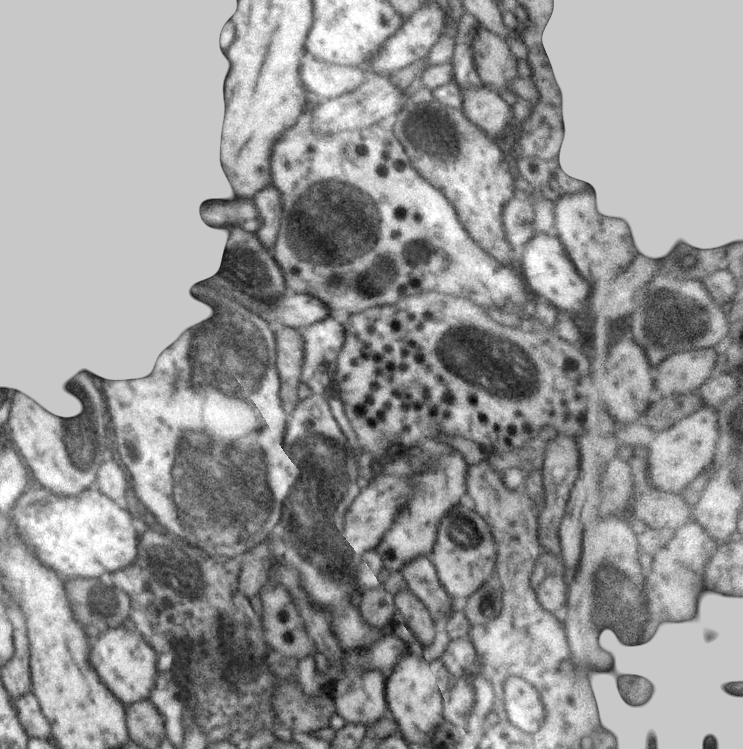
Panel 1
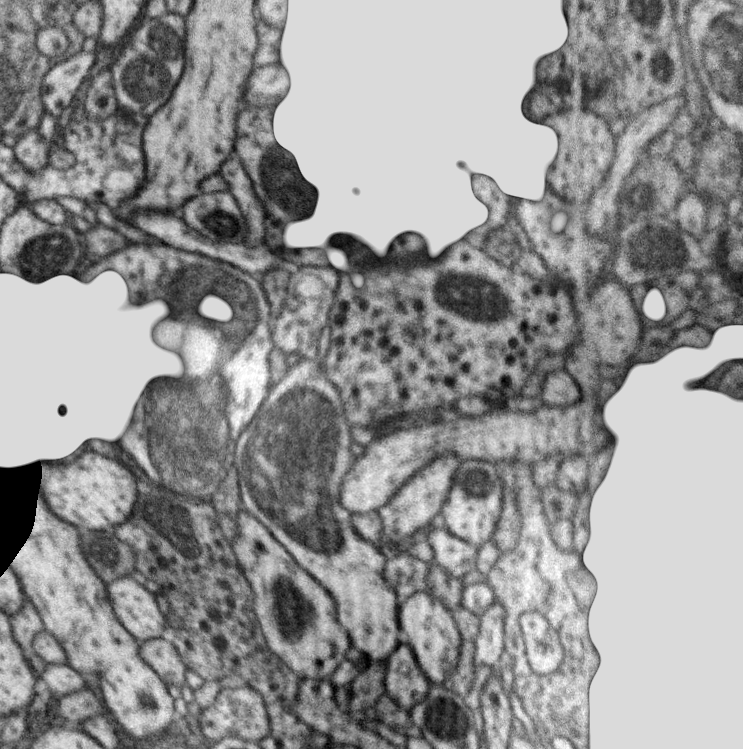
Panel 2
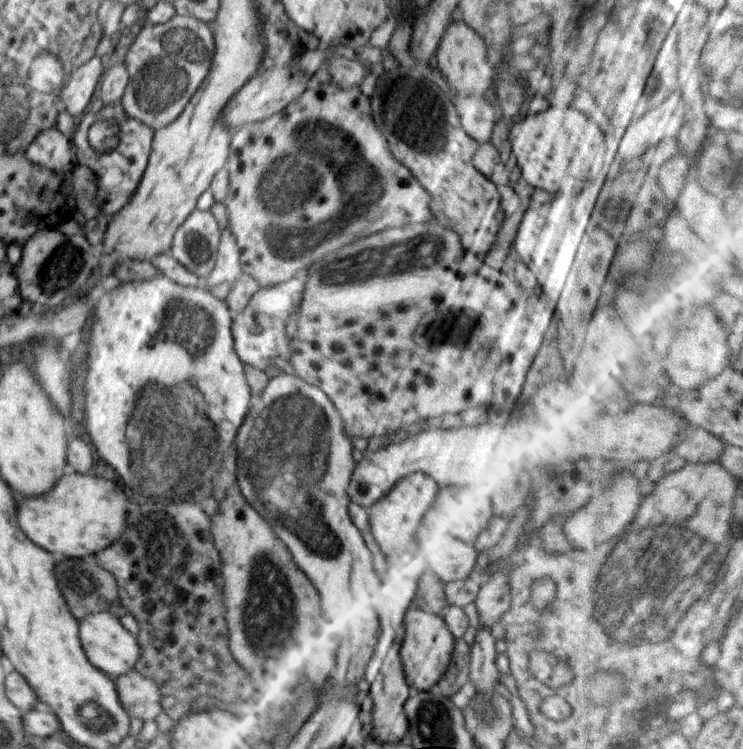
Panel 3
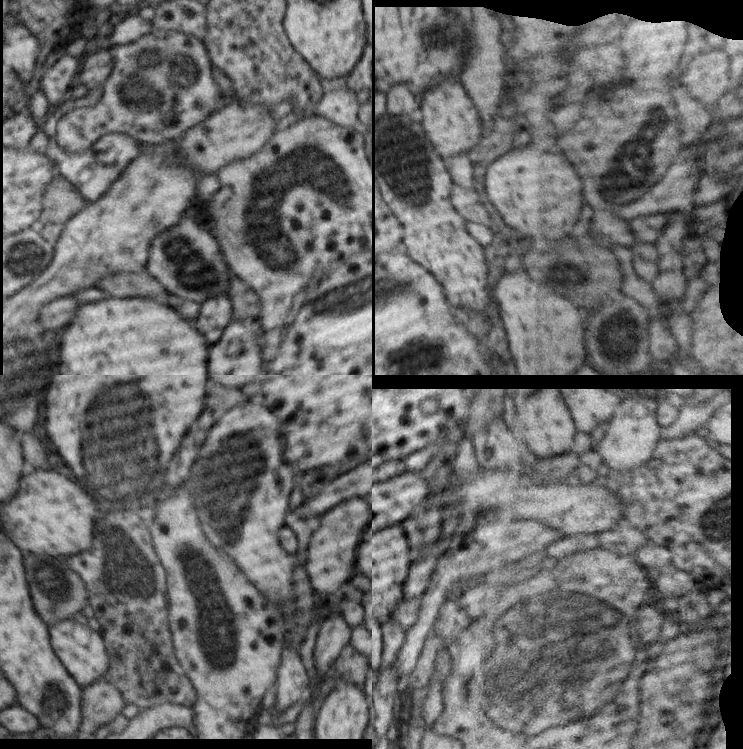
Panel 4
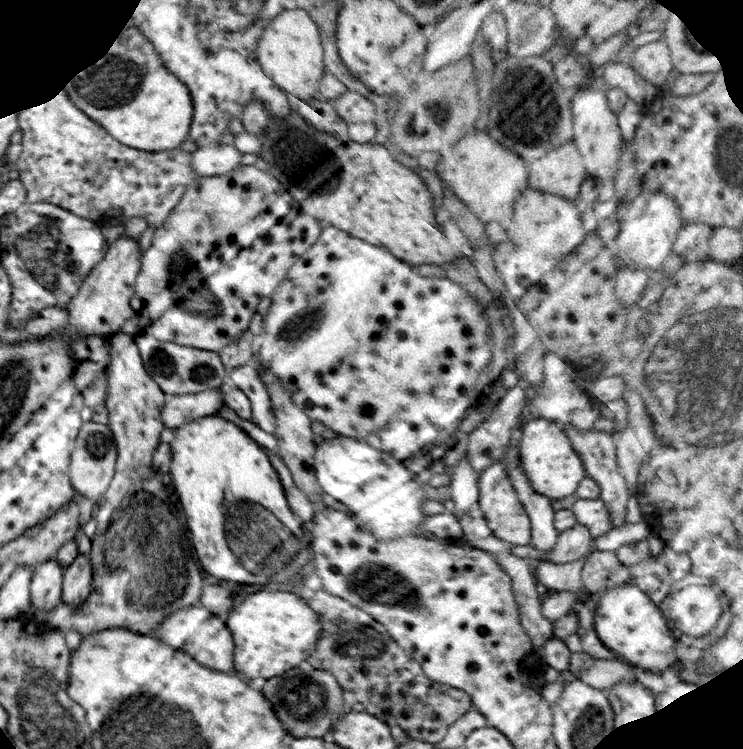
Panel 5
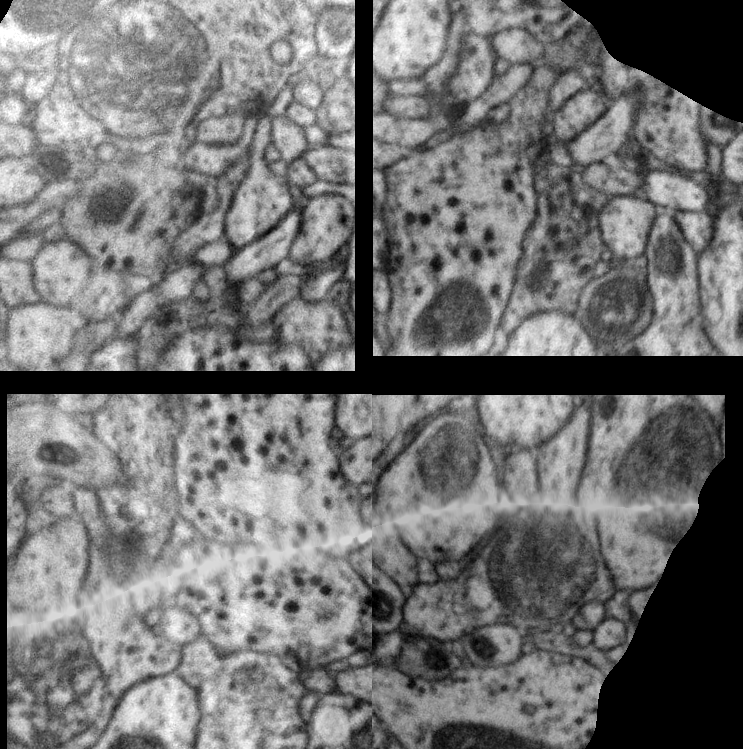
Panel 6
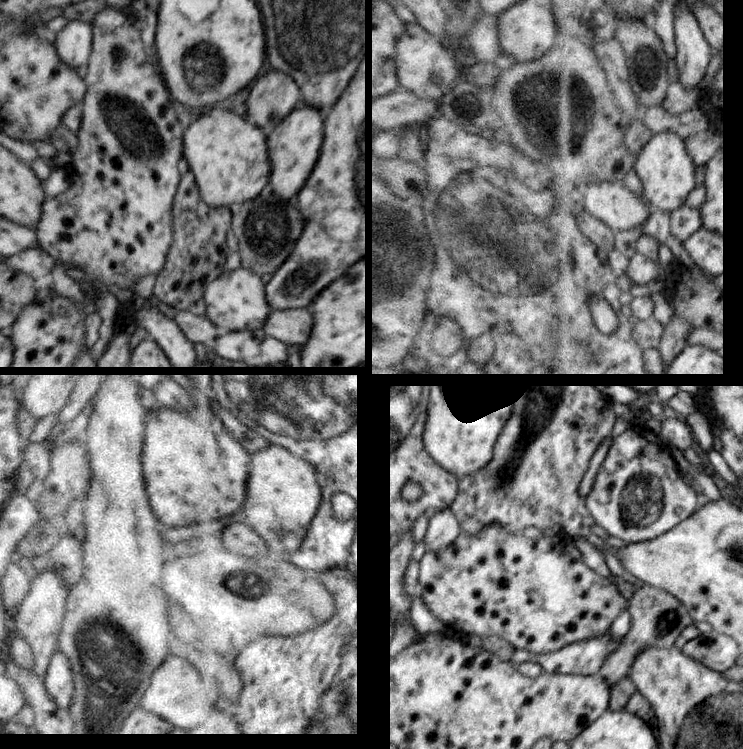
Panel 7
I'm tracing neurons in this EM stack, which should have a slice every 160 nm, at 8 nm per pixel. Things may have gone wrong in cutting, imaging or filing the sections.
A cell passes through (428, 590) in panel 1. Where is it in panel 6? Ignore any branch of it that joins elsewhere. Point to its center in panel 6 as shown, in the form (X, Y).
(287, 135)

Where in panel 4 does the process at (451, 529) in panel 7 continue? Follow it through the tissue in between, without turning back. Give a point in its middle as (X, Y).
(342, 107)

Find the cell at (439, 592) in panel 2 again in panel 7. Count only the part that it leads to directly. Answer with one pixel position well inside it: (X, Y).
(674, 339)

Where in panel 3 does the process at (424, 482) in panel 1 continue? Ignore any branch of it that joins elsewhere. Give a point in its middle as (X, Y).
(393, 521)

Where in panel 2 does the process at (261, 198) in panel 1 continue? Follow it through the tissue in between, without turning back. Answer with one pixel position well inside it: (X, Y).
(241, 186)

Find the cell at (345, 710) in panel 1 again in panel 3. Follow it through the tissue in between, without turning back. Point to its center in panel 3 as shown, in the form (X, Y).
(295, 457)

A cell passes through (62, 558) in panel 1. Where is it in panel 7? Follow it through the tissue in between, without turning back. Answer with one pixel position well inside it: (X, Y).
(229, 161)

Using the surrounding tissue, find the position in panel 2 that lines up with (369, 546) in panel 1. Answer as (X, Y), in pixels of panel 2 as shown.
(363, 506)

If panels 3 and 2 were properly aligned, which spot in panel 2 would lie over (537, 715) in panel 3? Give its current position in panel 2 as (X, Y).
(546, 732)

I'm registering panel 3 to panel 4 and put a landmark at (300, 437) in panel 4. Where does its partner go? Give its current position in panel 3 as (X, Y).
(349, 411)

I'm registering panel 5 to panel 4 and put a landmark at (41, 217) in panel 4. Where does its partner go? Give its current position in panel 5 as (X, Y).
(71, 410)

